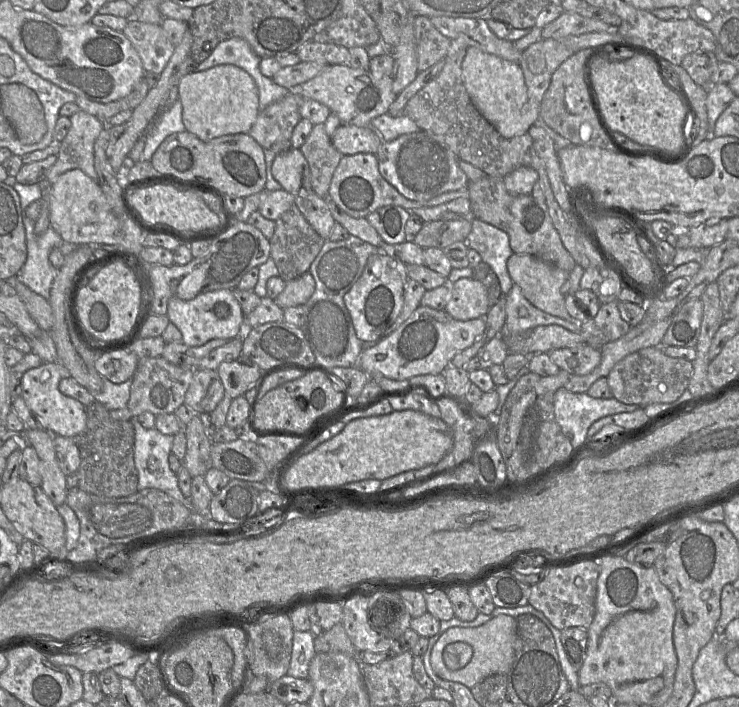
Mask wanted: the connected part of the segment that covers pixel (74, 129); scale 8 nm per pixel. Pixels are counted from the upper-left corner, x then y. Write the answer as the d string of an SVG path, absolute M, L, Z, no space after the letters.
M83 110L73 114L69 119L71 127L60 142L57 160L47 173L47 180L52 184L66 171L79 169L97 182L94 143L105 129L105 123Z

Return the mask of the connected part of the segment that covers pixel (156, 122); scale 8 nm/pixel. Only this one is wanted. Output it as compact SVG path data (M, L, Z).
M177 100L169 108L162 109L147 127L140 161L150 161L166 137L185 130L182 121L182 104Z

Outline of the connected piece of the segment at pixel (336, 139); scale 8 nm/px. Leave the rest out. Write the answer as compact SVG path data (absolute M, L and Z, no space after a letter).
M343 123L331 136L333 146L342 155L376 154L383 141L381 136L370 126L359 127Z

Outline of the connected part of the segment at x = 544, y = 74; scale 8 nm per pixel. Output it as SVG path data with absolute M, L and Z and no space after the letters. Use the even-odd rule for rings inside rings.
M541 39L522 51L519 66L532 100L540 104L553 73L574 53L557 39Z

